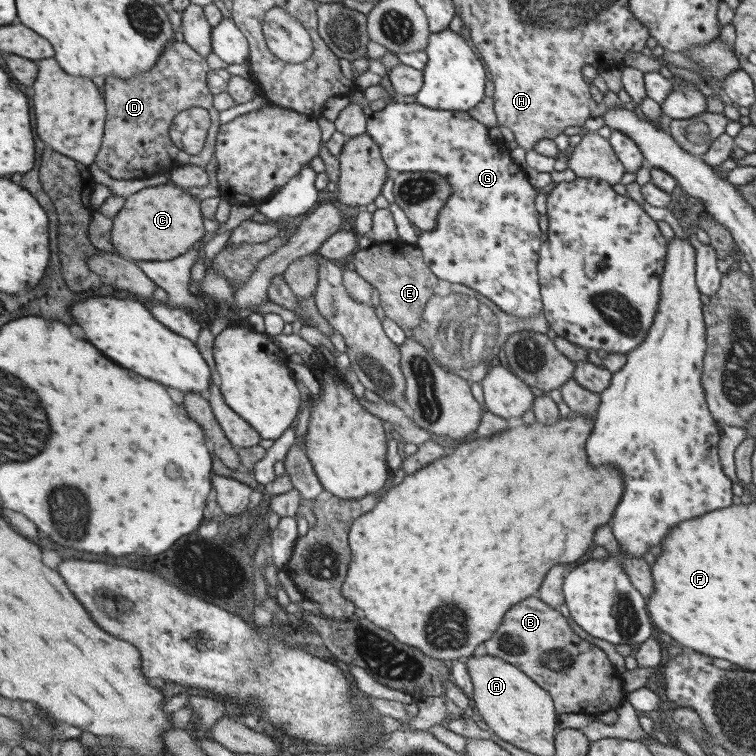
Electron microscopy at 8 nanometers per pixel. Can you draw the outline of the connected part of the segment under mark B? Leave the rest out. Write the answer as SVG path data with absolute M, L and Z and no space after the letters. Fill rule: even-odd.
M527 597L507 609L501 625L483 644L487 655L496 656L512 664L548 692L557 715L562 712L573 712L598 716L605 711L615 710L626 698L622 689L621 674L611 665L603 650L573 633L566 619L557 610L549 608L535 597Z

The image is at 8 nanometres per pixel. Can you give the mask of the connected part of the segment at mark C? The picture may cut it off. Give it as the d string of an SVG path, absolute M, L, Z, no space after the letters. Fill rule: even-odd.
M175 185L143 188L131 194L117 216L111 220L110 239L113 248L121 254L127 254L131 261L166 261L187 252L197 244L206 231L203 230L203 218L199 210L199 200L183 192ZM205 232L205 234L203 234Z

